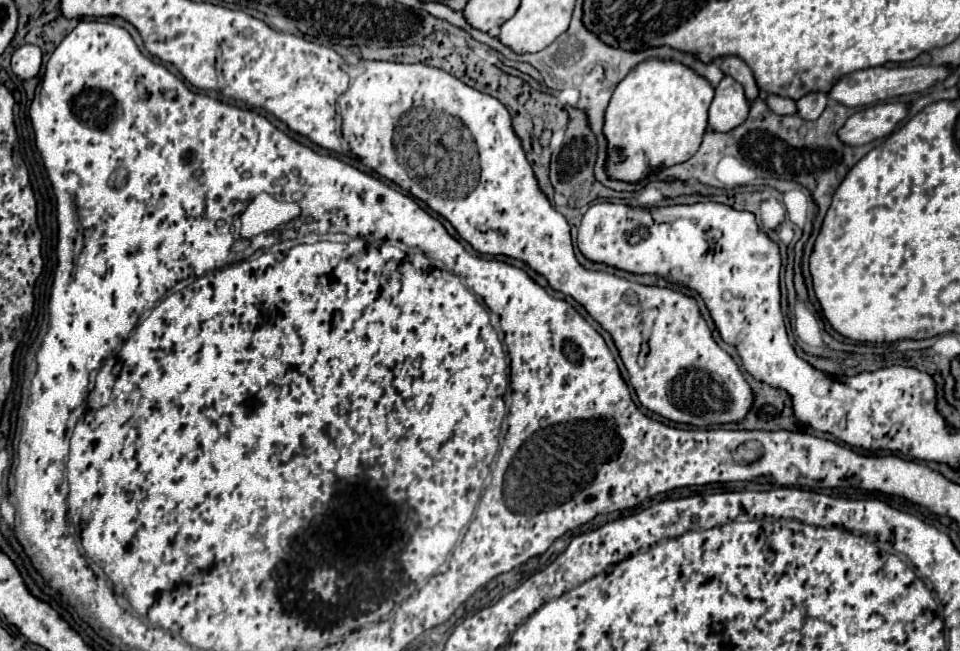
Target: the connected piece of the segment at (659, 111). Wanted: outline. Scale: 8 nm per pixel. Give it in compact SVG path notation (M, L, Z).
M650 59L640 63L624 81L620 81L612 93L612 99L604 113L602 133L608 141L606 147L606 175L614 181L640 183L654 171L662 167L672 167L688 161L700 147L702 137L708 127L708 107L714 99L714 89L706 79L690 71L688 67L674 61L656 61Z

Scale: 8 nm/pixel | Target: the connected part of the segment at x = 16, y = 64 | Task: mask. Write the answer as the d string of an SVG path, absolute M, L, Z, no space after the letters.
M22 45L12 55L12 71L20 79L34 79L42 65L42 51L36 45Z

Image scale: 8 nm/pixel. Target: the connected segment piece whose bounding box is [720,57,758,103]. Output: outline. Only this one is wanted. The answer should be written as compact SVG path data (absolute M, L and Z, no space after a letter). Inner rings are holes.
M722 57L720 69L744 87L744 95L746 95L748 103L756 101L756 97L758 97L758 85L756 85L756 81L752 77L750 67L742 59L738 59L738 57Z

